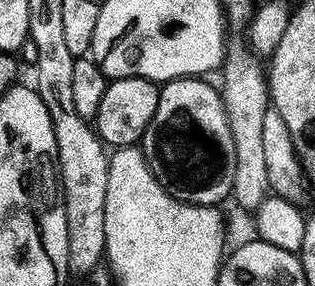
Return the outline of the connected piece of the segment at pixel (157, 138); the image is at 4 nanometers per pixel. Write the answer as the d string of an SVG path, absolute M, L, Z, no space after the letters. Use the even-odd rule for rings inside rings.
M191 76L189 78L173 78L171 82L165 83L159 89L159 103L156 106L155 115L152 116L151 122L147 124L147 128L140 139L140 149L157 182L174 198L179 198L182 202L190 202L193 206L218 206L222 204L225 198L227 201L234 193L234 181L236 180L236 143L232 140L232 128L228 126L226 105L222 102L221 93L215 87L213 90L206 81L205 77Z

